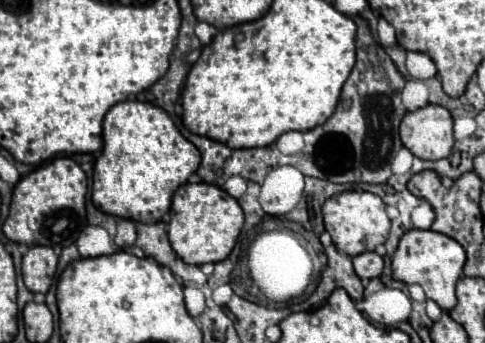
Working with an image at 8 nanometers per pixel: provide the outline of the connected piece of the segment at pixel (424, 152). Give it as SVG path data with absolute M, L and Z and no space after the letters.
M426 105L406 113L400 125L400 139L420 159L450 157L454 145L450 111L442 105Z

